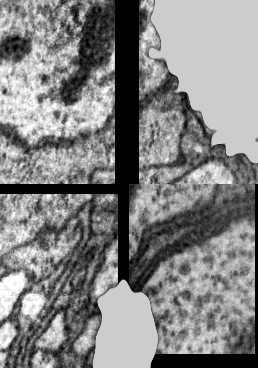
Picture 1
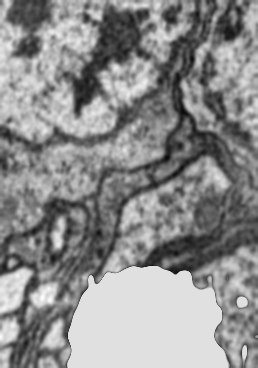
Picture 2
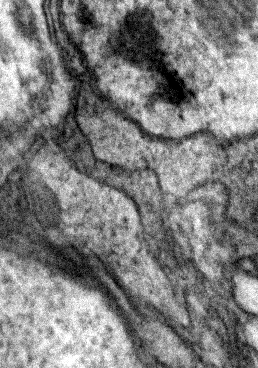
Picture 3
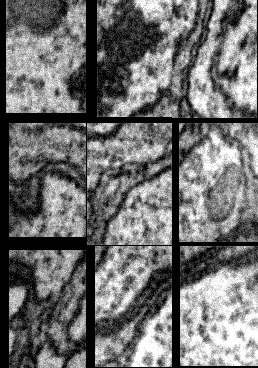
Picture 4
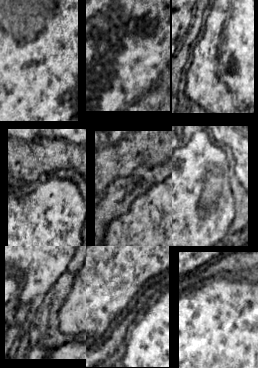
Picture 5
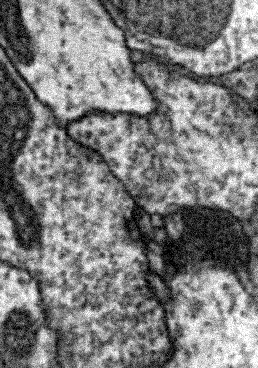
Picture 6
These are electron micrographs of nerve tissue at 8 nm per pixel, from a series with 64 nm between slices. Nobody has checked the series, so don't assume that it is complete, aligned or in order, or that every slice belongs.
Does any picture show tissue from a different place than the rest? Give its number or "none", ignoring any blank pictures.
6

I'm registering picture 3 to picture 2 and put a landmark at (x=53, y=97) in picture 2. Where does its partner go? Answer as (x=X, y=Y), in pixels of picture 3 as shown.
(x=204, y=97)

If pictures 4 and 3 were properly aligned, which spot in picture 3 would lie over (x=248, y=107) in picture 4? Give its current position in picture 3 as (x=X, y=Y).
(x=8, y=113)

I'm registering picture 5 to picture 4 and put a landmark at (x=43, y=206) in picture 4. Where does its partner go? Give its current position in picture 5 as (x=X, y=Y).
(x=41, y=220)

